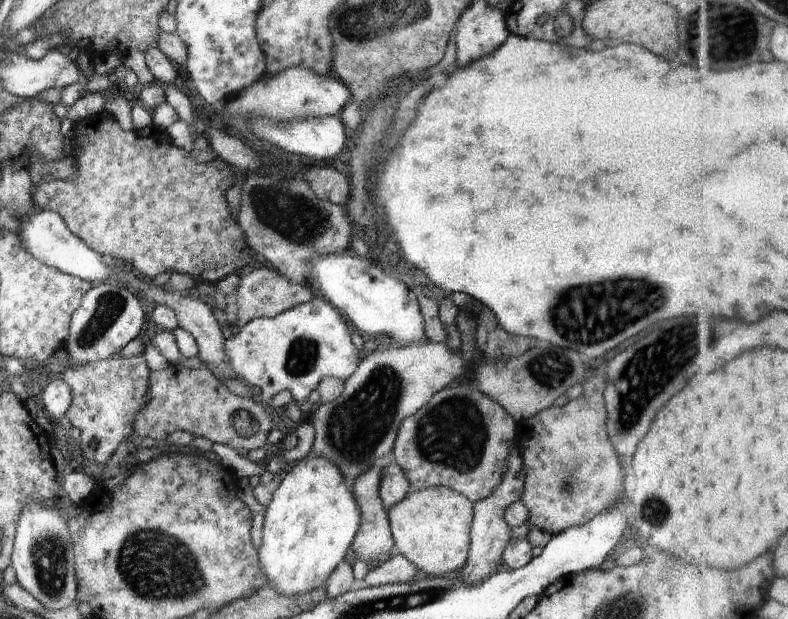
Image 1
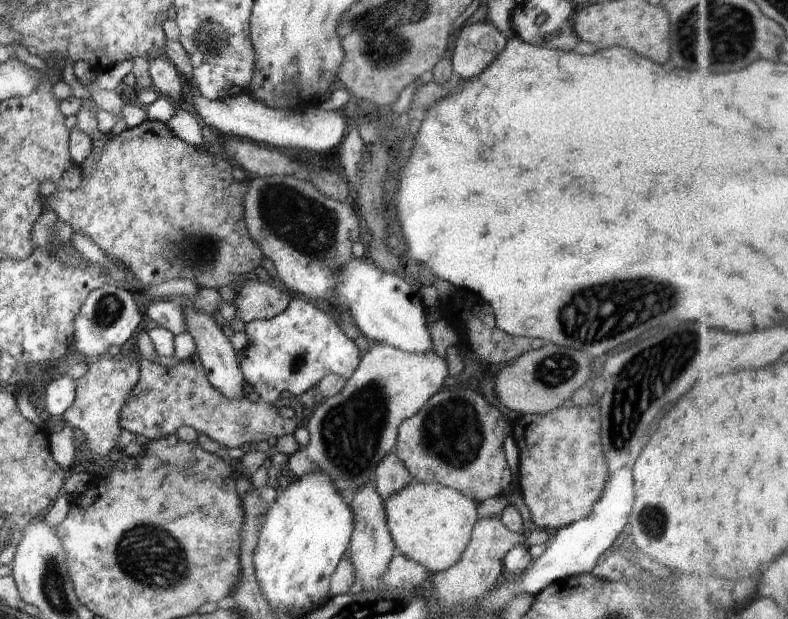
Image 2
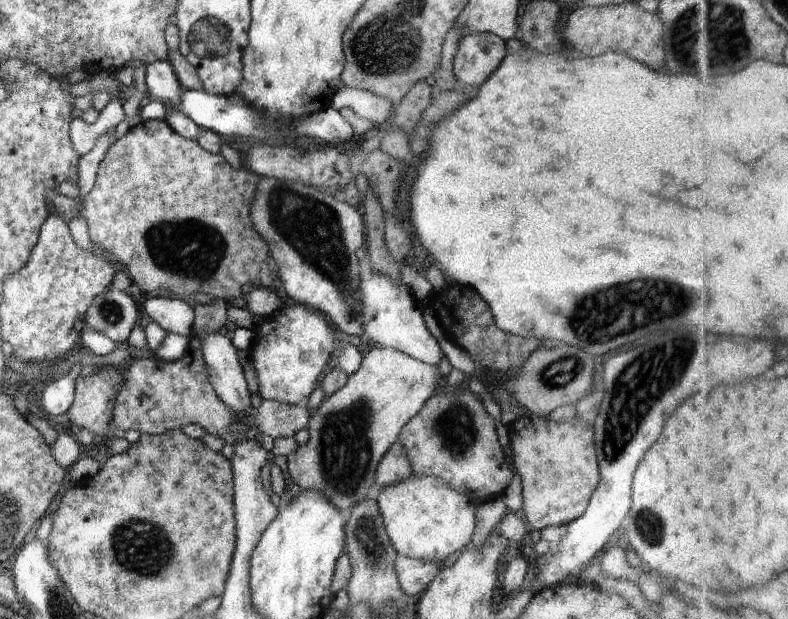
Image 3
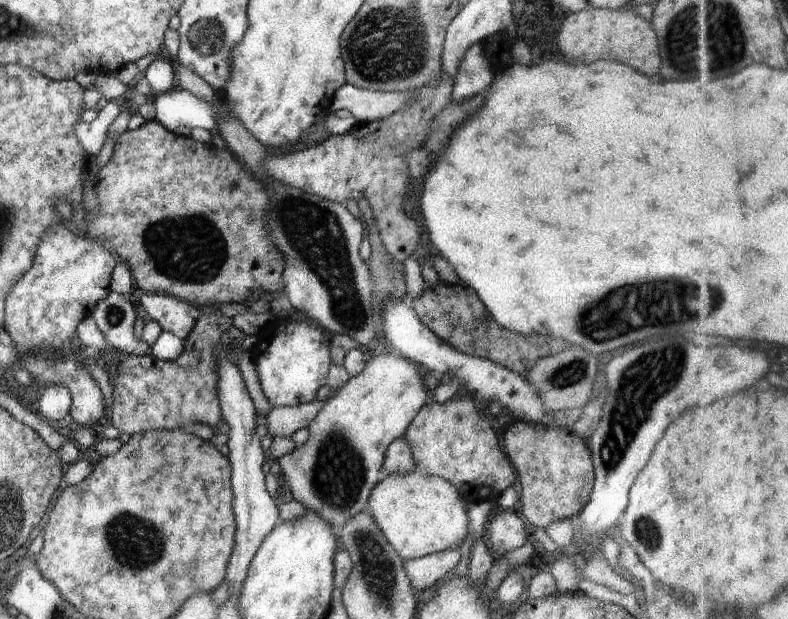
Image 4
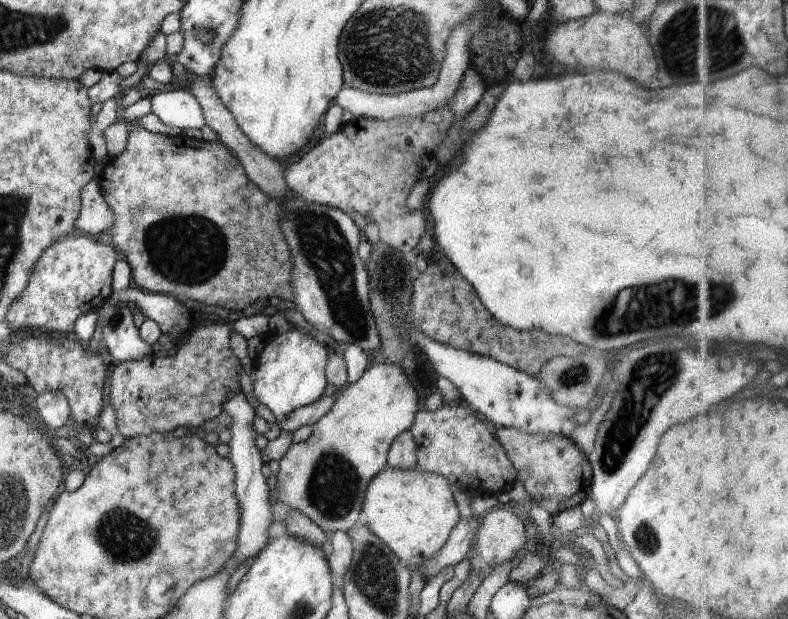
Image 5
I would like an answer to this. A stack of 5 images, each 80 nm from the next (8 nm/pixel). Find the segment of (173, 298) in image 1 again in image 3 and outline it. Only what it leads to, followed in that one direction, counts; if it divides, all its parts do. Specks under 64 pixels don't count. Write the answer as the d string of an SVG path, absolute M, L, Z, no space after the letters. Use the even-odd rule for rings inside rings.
M219 332L207 334L201 346L209 381L230 411L244 415L250 408L250 392L236 349Z

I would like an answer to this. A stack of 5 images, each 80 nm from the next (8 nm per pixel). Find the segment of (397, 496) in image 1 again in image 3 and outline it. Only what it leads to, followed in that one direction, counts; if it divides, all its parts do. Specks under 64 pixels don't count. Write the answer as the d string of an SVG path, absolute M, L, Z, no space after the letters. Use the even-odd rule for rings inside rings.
M394 443L382 457L376 471L375 483L381 488L411 477L413 470L403 444Z

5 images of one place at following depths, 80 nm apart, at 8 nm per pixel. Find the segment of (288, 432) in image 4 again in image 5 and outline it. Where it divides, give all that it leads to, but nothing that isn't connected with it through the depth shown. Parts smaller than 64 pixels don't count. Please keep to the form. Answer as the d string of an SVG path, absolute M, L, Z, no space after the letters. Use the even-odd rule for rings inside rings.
M336 395L321 397L312 405L307 405L301 408L292 410L284 420L276 420L280 430L286 430L290 434L305 425L314 425L322 416L334 407L334 400Z

